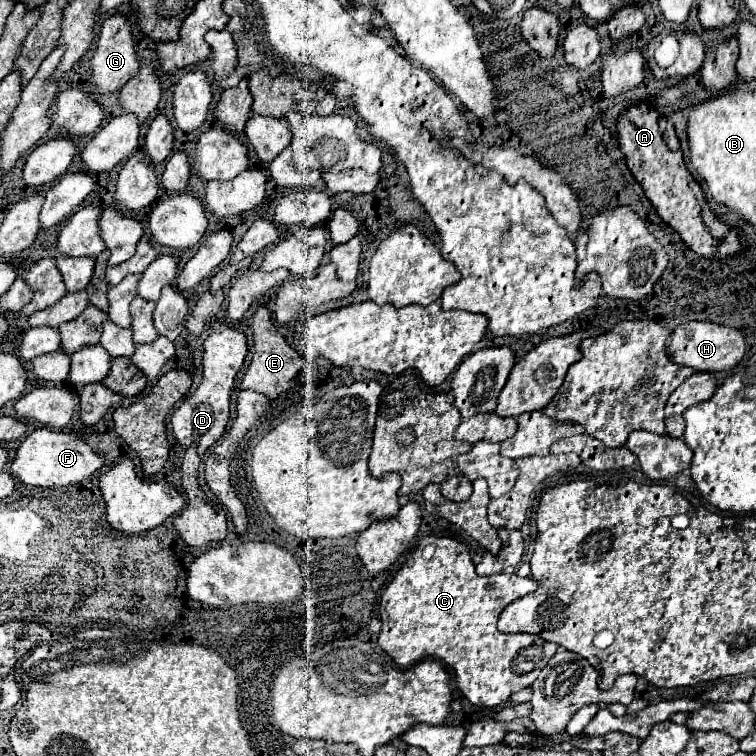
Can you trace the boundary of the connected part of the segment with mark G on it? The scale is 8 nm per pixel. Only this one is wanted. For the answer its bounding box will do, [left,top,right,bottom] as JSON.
[90,14,138,94]

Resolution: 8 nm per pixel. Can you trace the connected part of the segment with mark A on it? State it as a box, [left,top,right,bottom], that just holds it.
[618,104,742,258]

